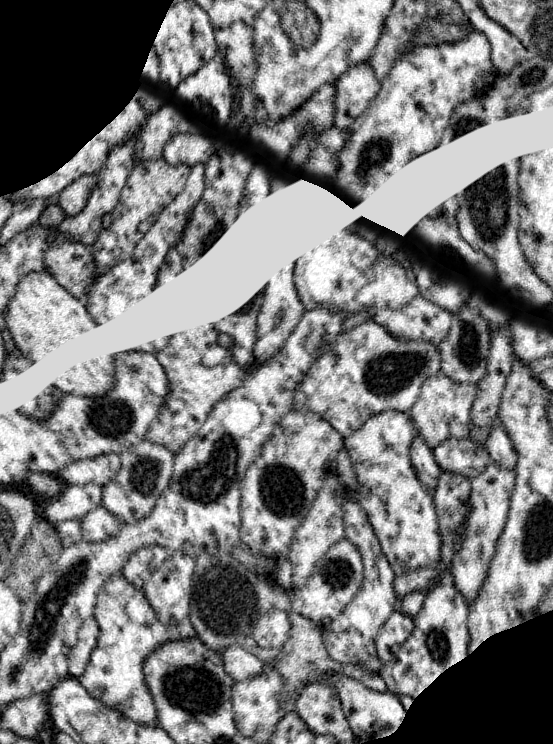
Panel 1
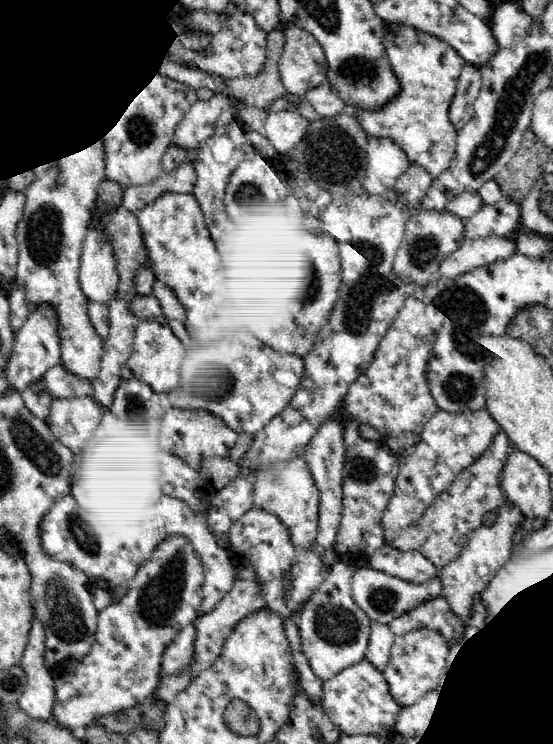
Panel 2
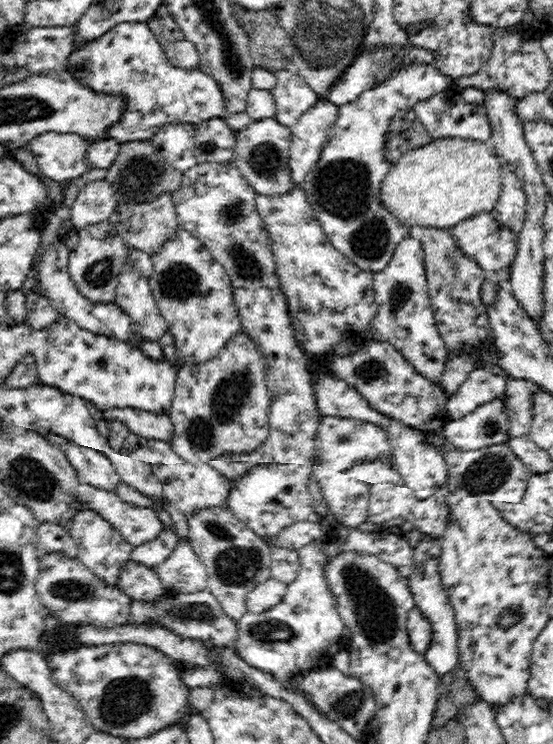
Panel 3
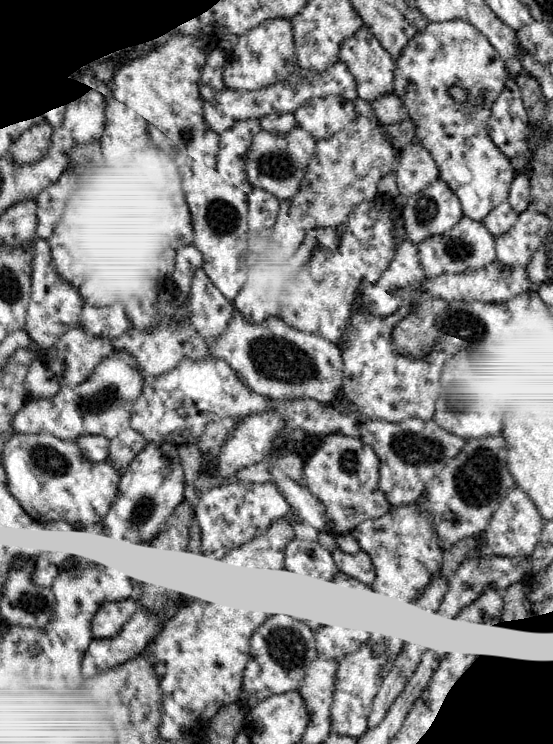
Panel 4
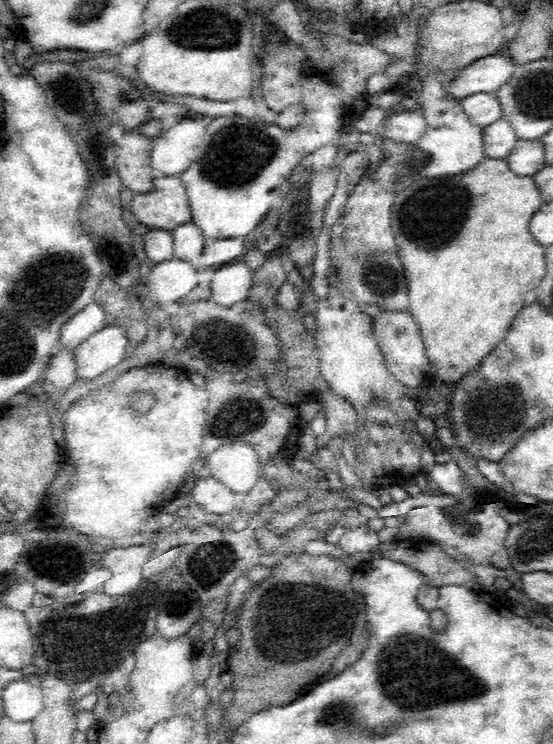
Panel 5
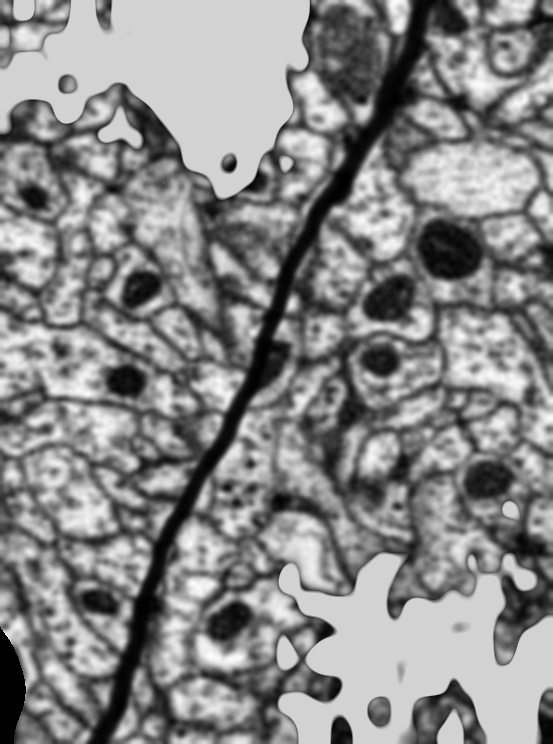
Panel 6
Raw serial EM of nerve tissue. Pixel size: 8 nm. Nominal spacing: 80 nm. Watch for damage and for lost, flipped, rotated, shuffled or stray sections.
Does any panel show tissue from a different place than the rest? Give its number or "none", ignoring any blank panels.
5

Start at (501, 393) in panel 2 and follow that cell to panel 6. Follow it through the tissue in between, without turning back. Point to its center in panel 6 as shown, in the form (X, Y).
(480, 178)

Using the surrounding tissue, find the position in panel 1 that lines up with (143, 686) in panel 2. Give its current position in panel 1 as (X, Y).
(402, 67)

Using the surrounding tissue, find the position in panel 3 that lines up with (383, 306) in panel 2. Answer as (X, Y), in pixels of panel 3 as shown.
(256, 236)

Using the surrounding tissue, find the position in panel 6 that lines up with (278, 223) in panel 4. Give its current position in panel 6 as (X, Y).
(163, 333)

